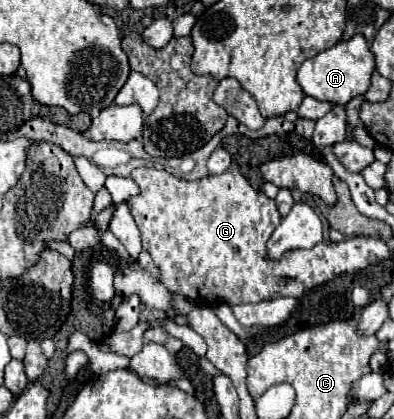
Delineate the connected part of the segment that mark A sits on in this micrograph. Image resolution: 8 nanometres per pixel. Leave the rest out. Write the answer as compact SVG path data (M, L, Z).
M353 35L349 41L339 41L337 45L321 51L319 55L303 61L297 71L297 83L309 97L329 101L333 105L347 105L355 95L363 95L369 89L373 71L375 59L367 39L363 35Z

